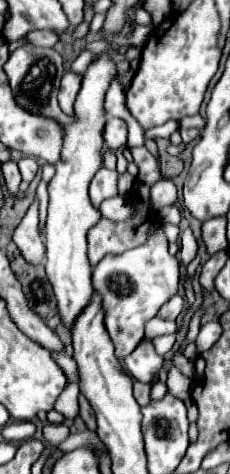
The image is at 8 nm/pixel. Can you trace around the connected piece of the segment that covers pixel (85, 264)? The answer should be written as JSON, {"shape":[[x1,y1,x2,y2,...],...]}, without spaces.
{"shape":[[99,55,93,65,89,65,83,75,83,85,75,103,77,121,67,125,63,151,57,173,49,183,49,217,45,227,45,271,57,299,57,311,61,323,71,329,75,319,85,311,93,299,91,285,91,265,87,259,87,231,101,219,101,213,95,211,89,199,89,183,95,171,101,167,101,147,103,147,103,127,105,127,105,109,103,97,109,87,111,77,115,75,115,63,107,55]]}

